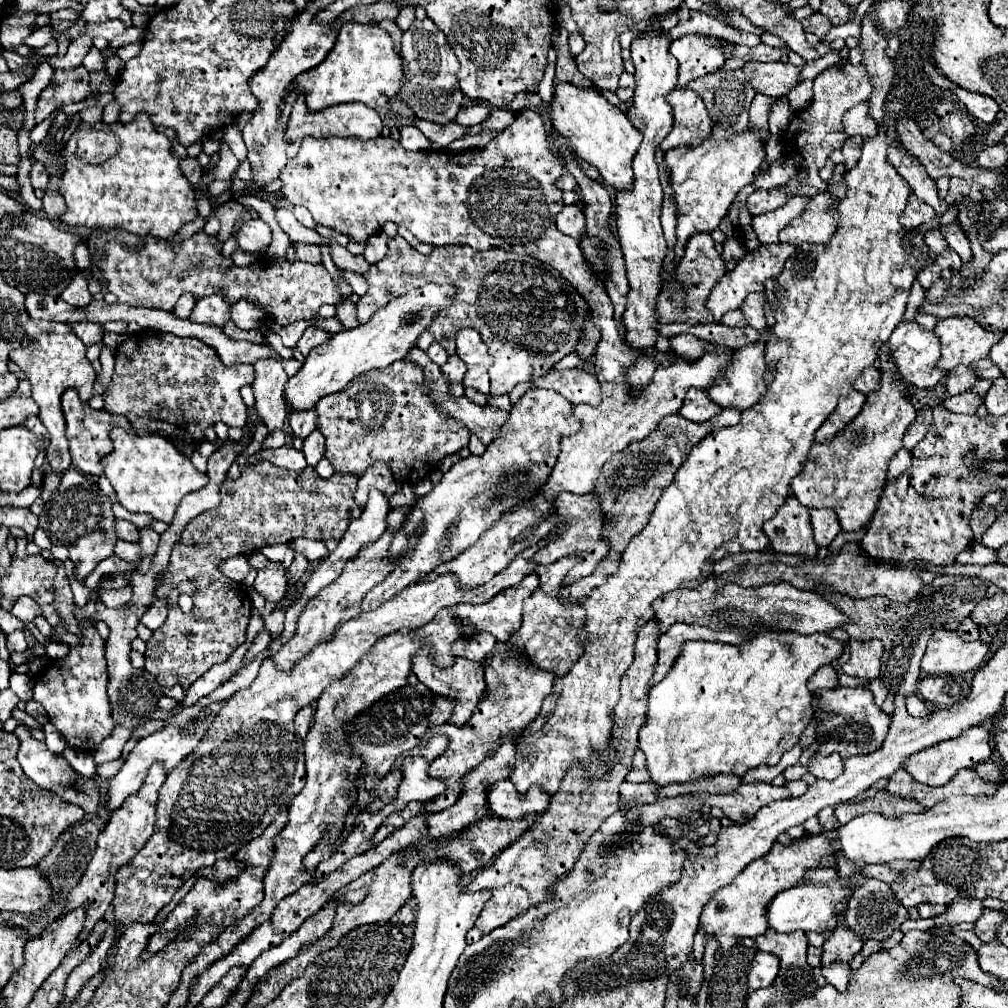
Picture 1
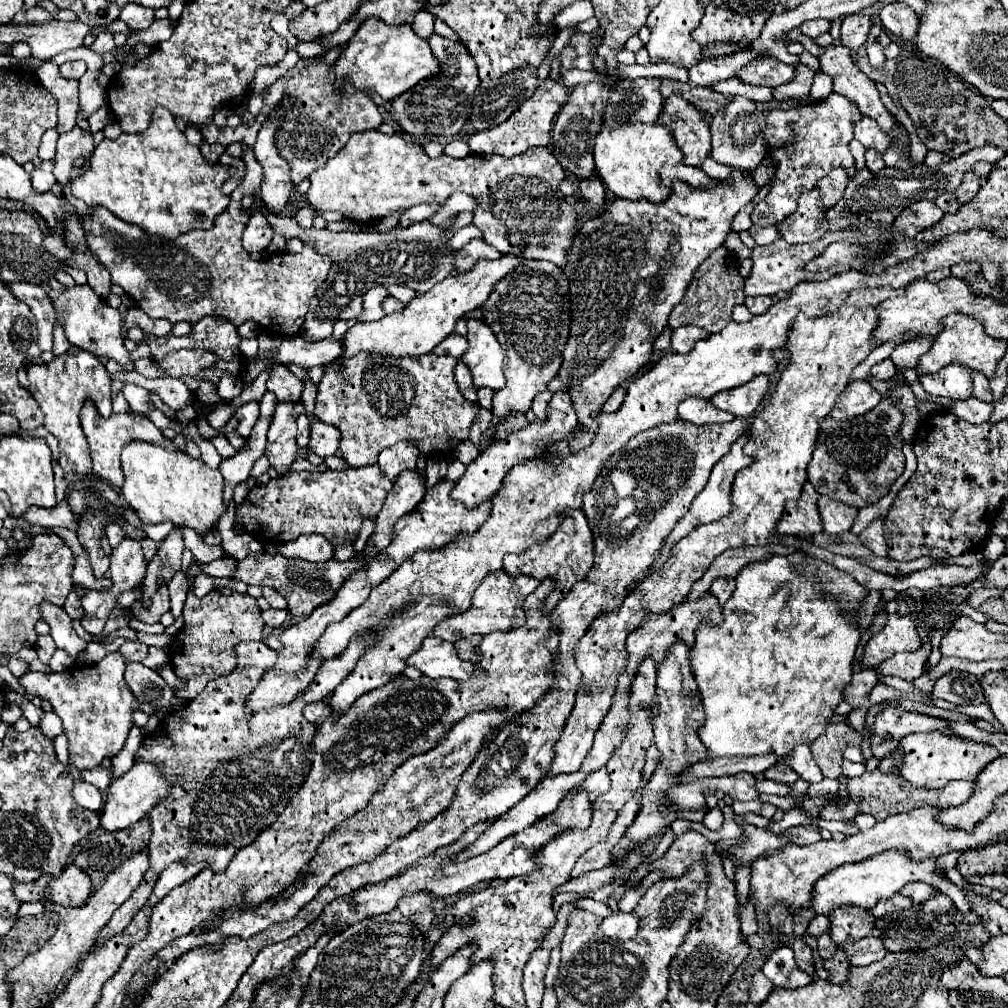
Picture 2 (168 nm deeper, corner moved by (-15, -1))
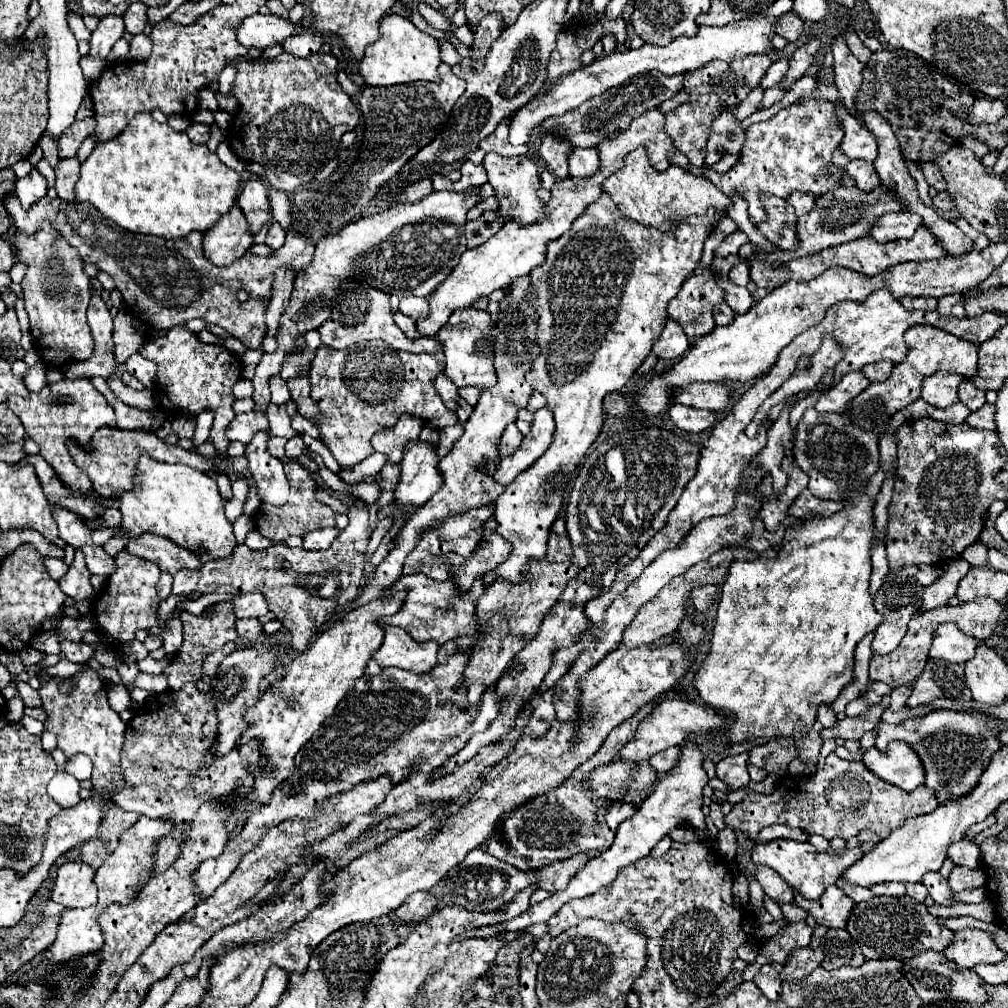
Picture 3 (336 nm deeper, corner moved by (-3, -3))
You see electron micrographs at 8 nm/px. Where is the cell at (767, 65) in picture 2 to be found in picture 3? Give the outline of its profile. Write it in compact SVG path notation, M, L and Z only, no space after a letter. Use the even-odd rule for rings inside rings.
M748 55L736 61L710 61L708 65L684 73L684 91L690 93L688 101L666 113L664 131L672 137L676 149L688 157L696 167L704 165L706 141L712 131L712 121L720 115L720 107L740 105L746 95L760 83L768 67L772 65L768 55Z

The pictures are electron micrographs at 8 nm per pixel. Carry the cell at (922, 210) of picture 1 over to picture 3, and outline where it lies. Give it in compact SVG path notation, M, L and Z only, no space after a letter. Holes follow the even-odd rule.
M904 211L884 213L882 217L874 219L870 237L878 243L908 239L918 227L920 227L920 217L916 217L916 213L904 213Z

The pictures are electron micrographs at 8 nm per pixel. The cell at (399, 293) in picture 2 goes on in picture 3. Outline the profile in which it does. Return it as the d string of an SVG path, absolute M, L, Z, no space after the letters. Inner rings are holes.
M404 297L400 301L400 311L410 317L412 321L418 321L422 317L428 317L428 299L416 299L416 297Z

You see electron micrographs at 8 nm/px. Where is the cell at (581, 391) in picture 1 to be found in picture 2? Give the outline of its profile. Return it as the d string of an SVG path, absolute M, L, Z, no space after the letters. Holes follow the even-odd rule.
M620 385L620 387L616 387L616 391L608 397L608 401L602 405L602 411L604 413L612 413L612 411L618 411L620 409L620 403L622 403L622 399L624 399L624 395L626 395L626 389Z

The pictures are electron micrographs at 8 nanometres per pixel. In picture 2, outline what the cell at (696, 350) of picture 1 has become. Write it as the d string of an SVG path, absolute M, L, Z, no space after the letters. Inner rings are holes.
M678 327L672 331L672 349L676 353L688 353L698 339L708 339L710 333L706 333L700 327Z

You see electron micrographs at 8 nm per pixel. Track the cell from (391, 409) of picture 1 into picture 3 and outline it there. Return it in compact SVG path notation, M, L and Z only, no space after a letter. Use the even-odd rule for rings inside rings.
M360 341L360 345L352 345L348 349L336 351L328 345L320 345L316 351L316 357L310 365L310 383L312 383L312 399L324 409L324 417L318 423L318 429L324 437L324 445L332 451L334 459L342 469L352 469L356 463L372 455L372 435L380 427L390 427L398 421L402 413L414 413L424 419L424 423L444 429L448 425L454 425L458 421L456 413L448 411L444 403L440 401L434 379L444 369L444 353L408 353L408 351L396 351L384 341Z

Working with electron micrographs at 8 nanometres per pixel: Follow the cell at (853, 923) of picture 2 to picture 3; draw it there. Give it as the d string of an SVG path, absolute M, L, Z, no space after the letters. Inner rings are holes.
M836 885L828 887L824 891L822 897L814 899L814 901L808 901L804 899L798 891L794 893L794 901L806 909L808 917L806 917L806 923L810 927L818 927L818 925L826 925L826 927L846 927L846 921L848 921L848 915L852 913L852 905L854 901L842 891L838 889Z

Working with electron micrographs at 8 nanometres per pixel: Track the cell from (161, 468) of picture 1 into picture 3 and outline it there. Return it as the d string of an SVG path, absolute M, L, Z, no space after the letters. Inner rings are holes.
M142 455L138 461L136 487L122 493L116 499L116 505L122 511L124 531L134 539L142 533L154 533L192 553L208 553L214 559L230 557L236 547L232 523L224 515L216 481L192 467L158 463L148 455Z

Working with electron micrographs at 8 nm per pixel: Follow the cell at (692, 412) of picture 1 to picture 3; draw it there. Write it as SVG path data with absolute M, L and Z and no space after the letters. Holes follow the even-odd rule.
M670 405L670 421L674 427L678 427L684 433L700 433L716 423L716 415L712 411L702 411L702 409L692 409L684 405Z

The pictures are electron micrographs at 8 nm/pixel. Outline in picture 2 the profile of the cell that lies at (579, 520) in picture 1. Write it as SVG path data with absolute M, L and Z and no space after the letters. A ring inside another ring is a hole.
M564 509L560 515L558 529L546 541L532 545L530 549L526 549L520 555L504 557L504 571L508 575L530 575L540 581L546 577L556 579L558 593L548 595L548 599L544 601L544 611L552 611L554 605L566 595L566 591L570 591L574 587L574 583L586 579L586 575L592 567L592 559L594 559L594 535L590 531L584 511L582 509L574 509L574 511Z

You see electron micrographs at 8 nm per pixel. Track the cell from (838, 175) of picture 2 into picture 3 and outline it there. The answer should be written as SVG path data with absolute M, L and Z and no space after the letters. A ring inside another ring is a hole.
M792 193L786 201L794 207L794 211L796 211L798 217L806 215L812 209L812 205L814 205L814 199L810 195L806 195L806 193Z

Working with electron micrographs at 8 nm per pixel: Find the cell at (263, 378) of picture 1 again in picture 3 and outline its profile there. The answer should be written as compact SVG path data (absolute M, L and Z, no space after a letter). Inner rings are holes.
M256 433L256 437L246 445L248 469L258 489L258 497L268 505L286 505L288 503L288 479L284 475L282 463L272 457L266 449L270 435Z

